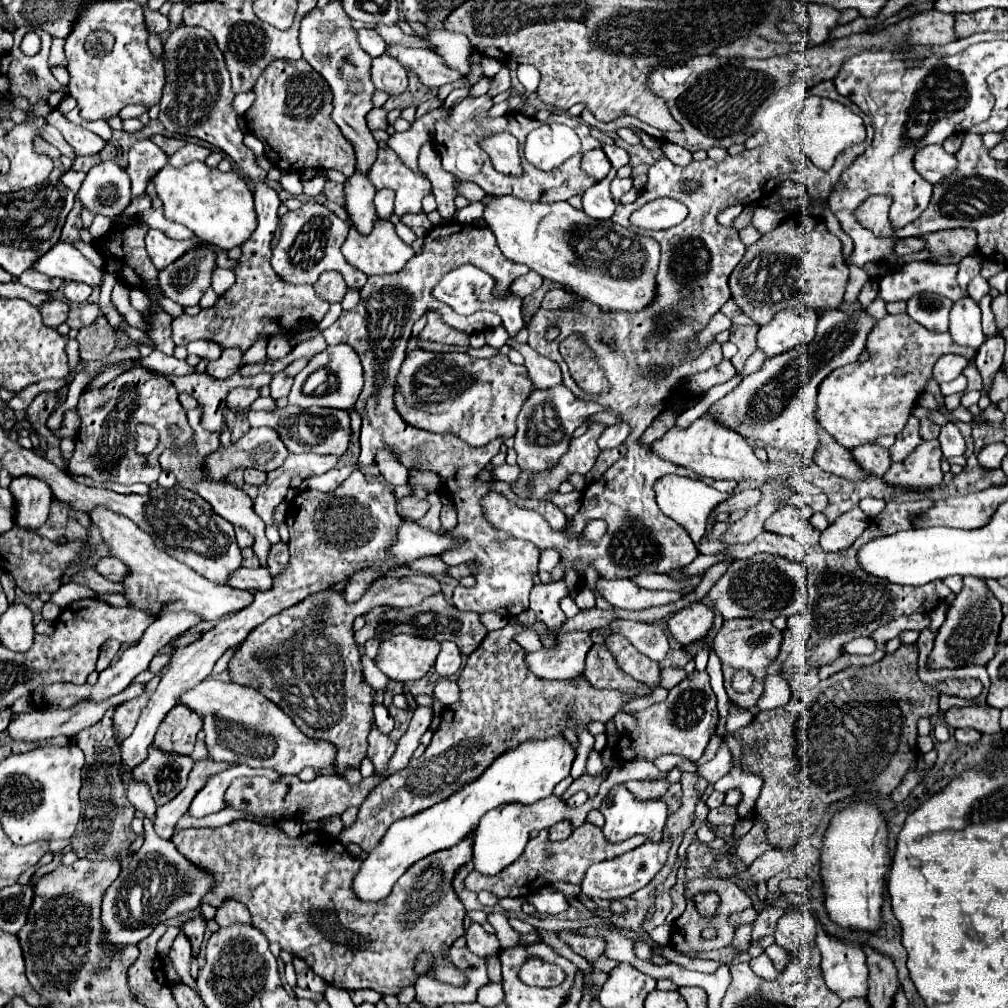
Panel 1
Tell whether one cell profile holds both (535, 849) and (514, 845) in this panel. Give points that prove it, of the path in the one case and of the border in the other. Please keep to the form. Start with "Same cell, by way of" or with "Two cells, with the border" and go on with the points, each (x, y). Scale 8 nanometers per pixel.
Two cells, with the border (474, 869), (484, 876), (496, 876), (496, 874), (503, 872), (504, 868), (513, 864), (522, 855), (529, 839)

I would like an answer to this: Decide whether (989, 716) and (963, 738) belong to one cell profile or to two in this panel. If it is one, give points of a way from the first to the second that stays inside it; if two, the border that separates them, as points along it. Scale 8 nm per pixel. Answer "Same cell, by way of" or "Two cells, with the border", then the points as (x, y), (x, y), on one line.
Two cells, with the border (955, 729), (973, 728), (974, 730), (978, 730), (978, 732), (981, 732), (982, 734)

